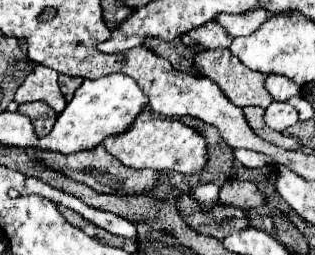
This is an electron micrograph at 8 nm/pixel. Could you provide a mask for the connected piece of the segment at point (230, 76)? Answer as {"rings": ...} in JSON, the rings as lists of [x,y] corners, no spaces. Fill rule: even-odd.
{"rings":[[[209,49],[197,53],[195,65],[203,77],[215,81],[223,95],[227,95],[227,99],[239,107],[259,105],[267,109],[273,101],[265,89],[267,75],[245,67],[229,49]]]}

